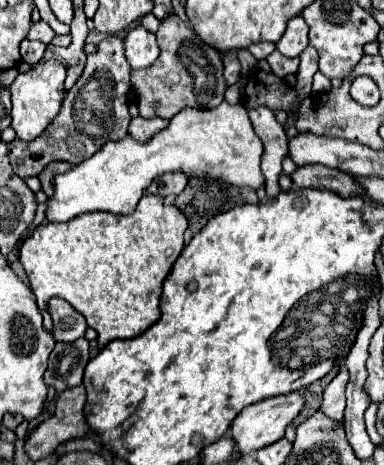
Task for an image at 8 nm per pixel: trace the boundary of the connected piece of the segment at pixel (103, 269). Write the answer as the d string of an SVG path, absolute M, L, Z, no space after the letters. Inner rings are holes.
M143 196L137 204L137 210L127 216L111 212L87 212L69 222L39 224L27 238L21 240L19 262L25 268L29 286L41 312L47 310L47 302L51 298L67 300L85 316L89 328L99 334L99 346L105 346L113 338L135 338L159 318L161 284L183 250L185 230L187 220L183 212L179 212L173 204L161 202L159 196Z

